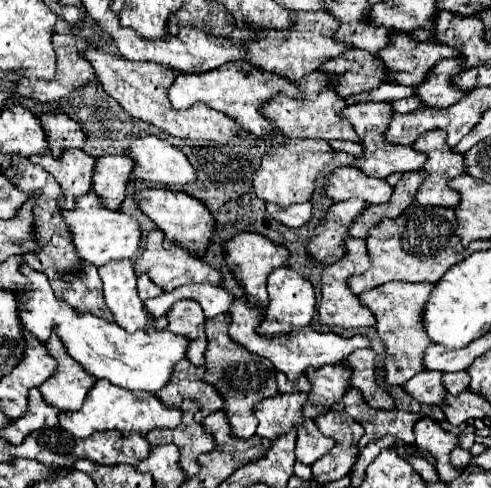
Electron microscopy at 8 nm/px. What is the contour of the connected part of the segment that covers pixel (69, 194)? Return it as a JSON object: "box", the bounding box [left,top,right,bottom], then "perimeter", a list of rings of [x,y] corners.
{"box":[30,148,94,208],"perimeter":[[[68,148],[62,158],[52,156],[30,156],[32,164],[42,166],[50,172],[56,182],[62,186],[68,208],[76,208],[76,198],[92,192],[92,174],[94,174],[94,158],[84,154],[82,150]]]}

